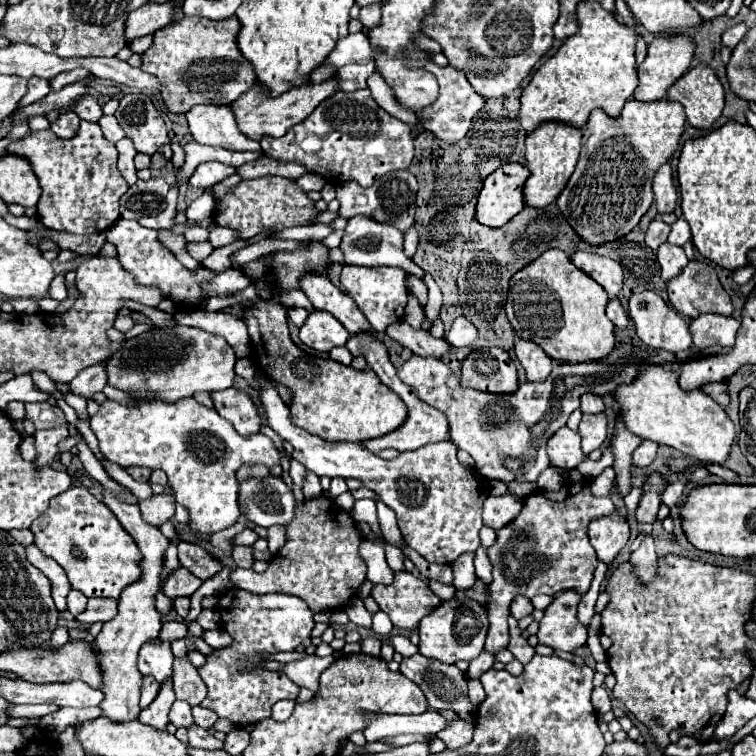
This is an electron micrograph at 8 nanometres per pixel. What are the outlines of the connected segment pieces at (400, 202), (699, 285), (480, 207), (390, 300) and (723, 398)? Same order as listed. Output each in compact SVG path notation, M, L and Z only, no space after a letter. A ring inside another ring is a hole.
M390 171L376 179L372 187L360 187L354 181L344 183L336 189L336 199L340 201L338 217L350 219L354 215L364 215L370 217L378 223L390 223L398 231L406 233L408 229L414 227L414 211L416 211L416 193L418 193L418 181L410 171Z
M690 261L680 277L668 283L668 299L678 313L690 319L702 313L732 315L734 311L714 267L706 261Z
M504 163L484 181L478 195L476 219L488 227L508 223L520 209L524 209L524 183L530 171L520 163Z
M344 265L340 283L346 295L358 305L358 309L368 319L370 327L382 335L386 333L388 325L396 323L404 315L404 307L408 303L408 289L404 285L406 273L396 267L358 267L358 265Z
M706 383L700 389L706 395L710 395L718 405L722 405L722 407L728 405L728 389L726 389L726 383Z

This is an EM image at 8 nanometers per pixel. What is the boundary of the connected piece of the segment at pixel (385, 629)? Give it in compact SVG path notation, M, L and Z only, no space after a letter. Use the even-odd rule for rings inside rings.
M378 611L378 613L372 615L372 631L374 631L374 633L386 637L392 627L394 627L394 625L392 625L390 617L388 617L384 611Z

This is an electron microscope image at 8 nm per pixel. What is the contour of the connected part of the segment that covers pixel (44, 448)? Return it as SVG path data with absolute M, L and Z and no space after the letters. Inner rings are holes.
M56 427L56 429L46 429L46 431L36 431L36 467L50 467L54 463L54 457L58 455L56 443L60 443L64 437L68 437L66 427Z

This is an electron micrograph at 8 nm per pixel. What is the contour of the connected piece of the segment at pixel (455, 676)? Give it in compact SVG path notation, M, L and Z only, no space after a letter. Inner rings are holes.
M416 653L412 657L406 657L400 663L400 673L406 675L410 681L414 681L422 689L430 709L454 709L454 711L458 711L460 717L464 717L472 723L472 717L474 717L476 709L468 701L468 689L466 689L468 679L466 679L466 673L460 671L456 665L448 665L448 663L442 663L438 659L422 657L420 653Z

